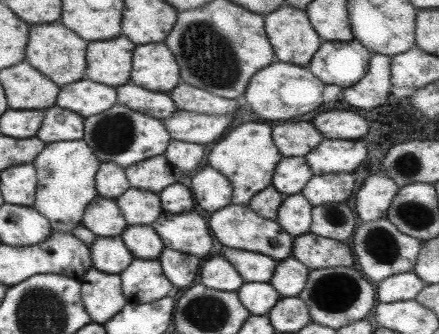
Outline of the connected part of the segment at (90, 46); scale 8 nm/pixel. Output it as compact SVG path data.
M125 36L111 40L88 42L85 50L84 78L105 86L121 86L129 80L133 50L136 48Z

